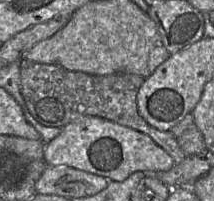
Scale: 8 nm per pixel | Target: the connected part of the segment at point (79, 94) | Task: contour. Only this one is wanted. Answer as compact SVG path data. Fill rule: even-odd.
M22 58L20 59L20 77L21 93L26 106L33 118L43 126L63 128L84 117L100 117L148 135L172 157L175 165L181 163L187 156L179 146L177 137L170 131L160 131L152 127L139 115L137 93L145 80L142 76L129 73L105 76L89 75L83 72L69 71L57 65L36 63Z

